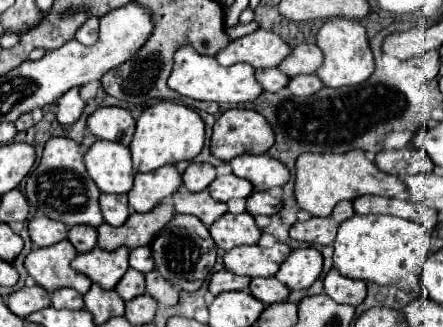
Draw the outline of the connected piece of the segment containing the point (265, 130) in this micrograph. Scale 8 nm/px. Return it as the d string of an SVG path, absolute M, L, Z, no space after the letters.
M228 109L214 123L210 151L220 161L238 155L262 155L274 145L274 133L260 113L250 109Z

